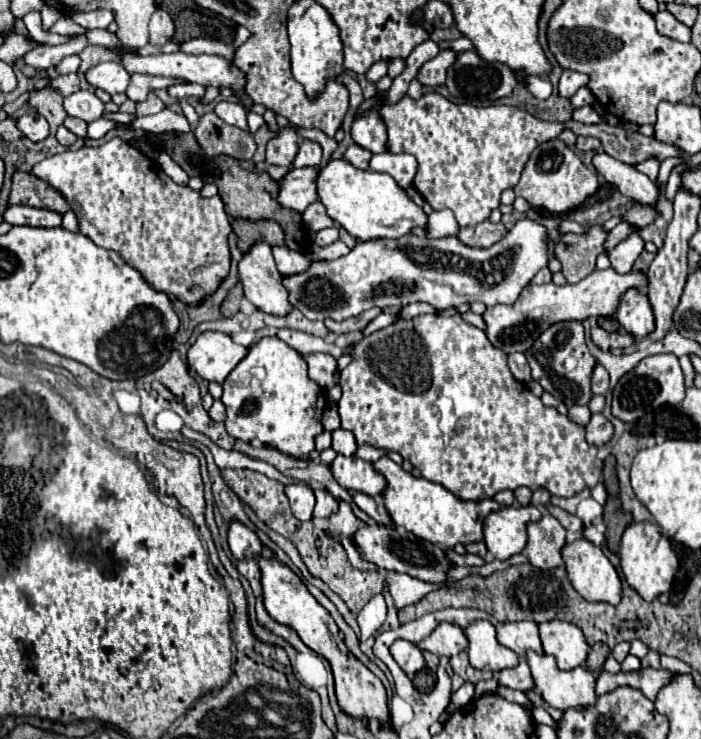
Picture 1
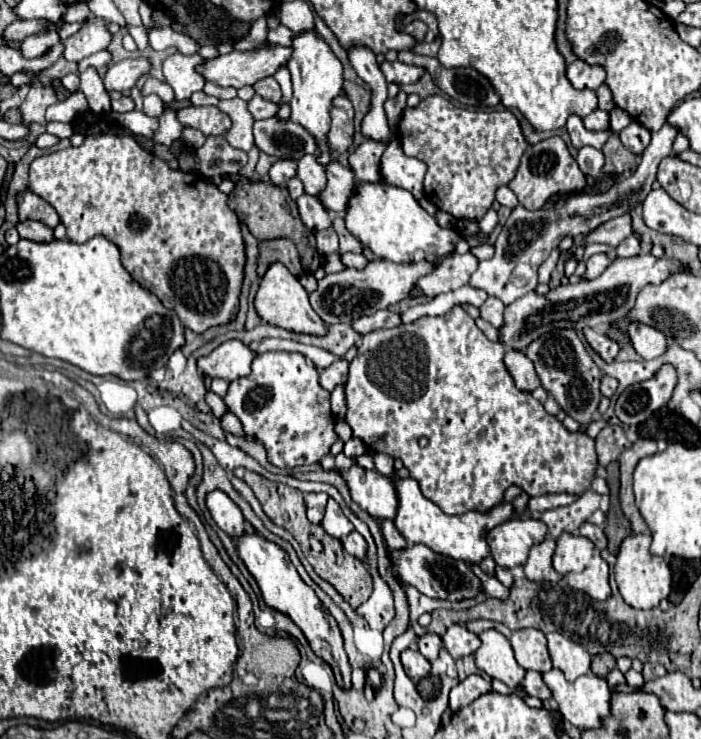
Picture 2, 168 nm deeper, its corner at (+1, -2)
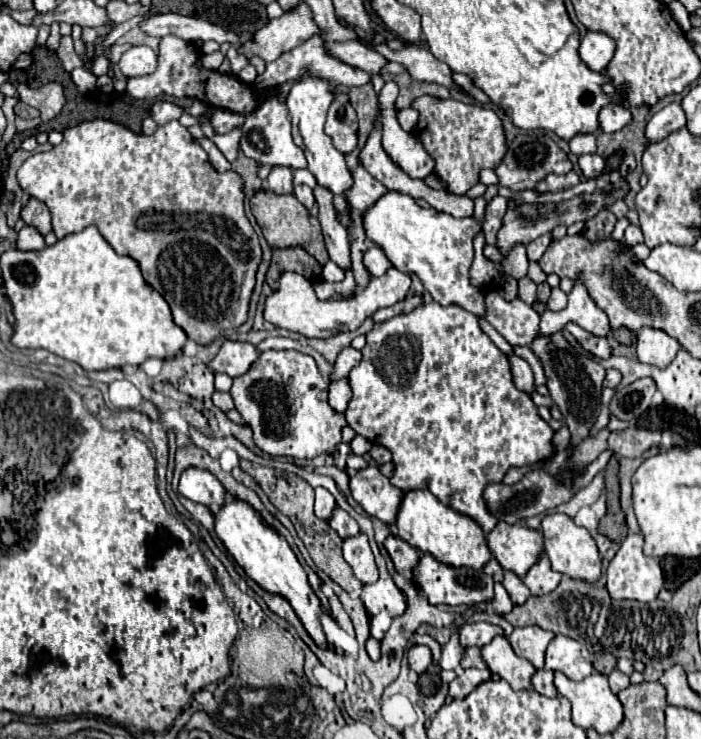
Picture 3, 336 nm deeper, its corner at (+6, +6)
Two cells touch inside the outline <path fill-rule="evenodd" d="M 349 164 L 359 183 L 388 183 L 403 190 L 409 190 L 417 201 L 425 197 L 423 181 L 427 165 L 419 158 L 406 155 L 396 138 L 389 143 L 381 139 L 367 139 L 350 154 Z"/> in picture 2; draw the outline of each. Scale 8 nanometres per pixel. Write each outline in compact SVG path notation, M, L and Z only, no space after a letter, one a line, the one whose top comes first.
M393 138L381 157L381 174L392 186L409 190L419 201L425 197L423 181L427 165L419 158L410 157L402 150L399 140Z
M367 139L350 154L349 166L359 183L385 183L381 174L381 157L386 147L386 141Z

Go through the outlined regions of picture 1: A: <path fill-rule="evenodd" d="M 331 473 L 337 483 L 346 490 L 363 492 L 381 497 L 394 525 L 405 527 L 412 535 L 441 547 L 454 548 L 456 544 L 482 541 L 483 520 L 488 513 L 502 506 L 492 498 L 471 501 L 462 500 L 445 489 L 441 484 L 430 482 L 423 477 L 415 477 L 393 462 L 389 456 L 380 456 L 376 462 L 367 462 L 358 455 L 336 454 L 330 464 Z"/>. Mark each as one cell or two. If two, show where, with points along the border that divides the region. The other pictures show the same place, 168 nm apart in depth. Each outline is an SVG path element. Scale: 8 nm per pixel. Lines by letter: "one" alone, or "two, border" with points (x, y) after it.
A: two, border (372, 463), (371, 466), (383, 477), (384, 481), (380, 496)

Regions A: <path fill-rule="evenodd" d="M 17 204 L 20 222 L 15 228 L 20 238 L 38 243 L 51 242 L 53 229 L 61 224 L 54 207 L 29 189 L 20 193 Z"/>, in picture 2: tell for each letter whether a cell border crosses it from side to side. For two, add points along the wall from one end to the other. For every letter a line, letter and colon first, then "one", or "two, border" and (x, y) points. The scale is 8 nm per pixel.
A: two, border (20, 221), (33, 219), (52, 229)

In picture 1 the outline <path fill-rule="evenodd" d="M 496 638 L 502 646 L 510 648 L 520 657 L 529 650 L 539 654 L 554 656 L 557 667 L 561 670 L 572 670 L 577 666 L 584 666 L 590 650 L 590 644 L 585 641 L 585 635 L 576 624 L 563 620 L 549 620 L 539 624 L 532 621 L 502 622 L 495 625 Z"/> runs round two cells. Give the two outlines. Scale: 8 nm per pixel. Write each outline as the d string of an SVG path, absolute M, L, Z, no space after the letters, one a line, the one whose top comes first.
M554 619L540 622L538 631L544 654L554 656L558 668L572 670L584 666L590 644L576 624Z
M532 621L502 622L495 625L496 638L520 657L529 650L544 654L538 624Z

